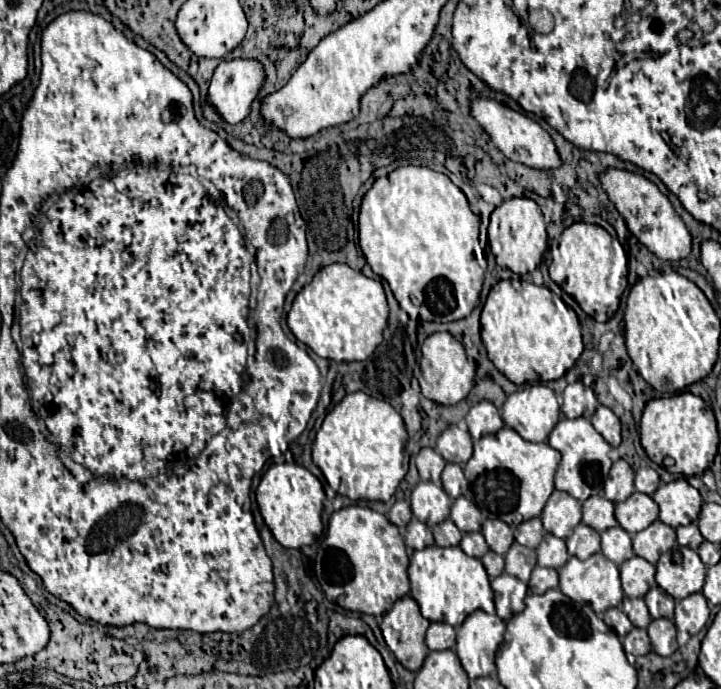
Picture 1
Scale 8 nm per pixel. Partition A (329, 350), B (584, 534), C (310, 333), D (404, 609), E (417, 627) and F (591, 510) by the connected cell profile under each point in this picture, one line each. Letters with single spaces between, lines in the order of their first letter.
A C
B
D E
F

